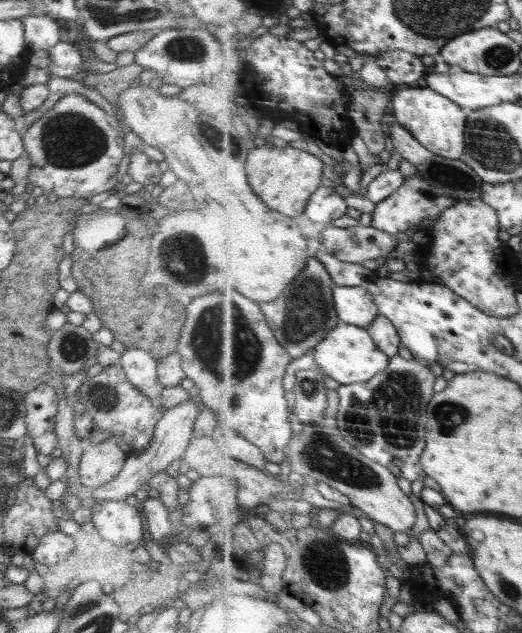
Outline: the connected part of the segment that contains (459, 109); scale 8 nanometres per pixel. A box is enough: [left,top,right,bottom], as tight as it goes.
[393,86,470,160]

